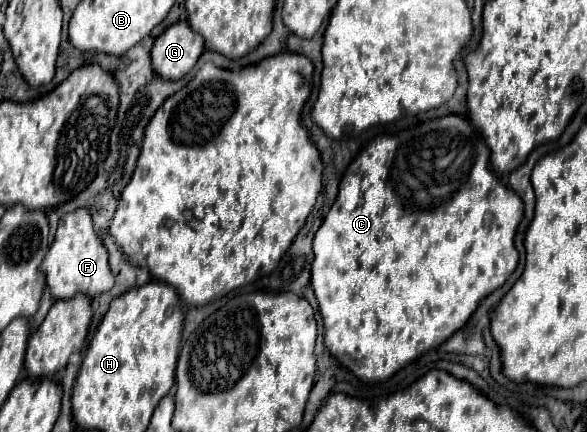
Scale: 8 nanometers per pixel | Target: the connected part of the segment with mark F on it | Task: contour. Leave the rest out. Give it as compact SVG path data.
M76 209L60 219L56 239L50 245L46 259L42 261L42 273L46 275L46 285L50 287L52 299L72 299L78 293L94 299L114 287L114 275L108 265L108 251L98 239L92 227L92 217L86 209Z

